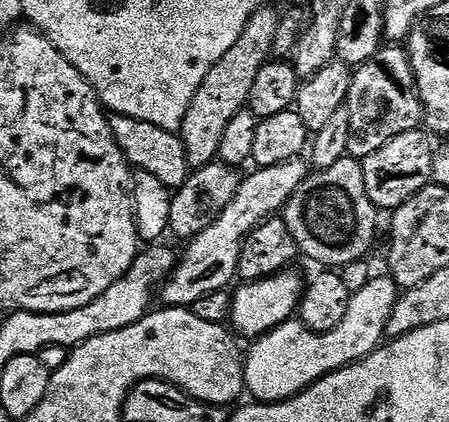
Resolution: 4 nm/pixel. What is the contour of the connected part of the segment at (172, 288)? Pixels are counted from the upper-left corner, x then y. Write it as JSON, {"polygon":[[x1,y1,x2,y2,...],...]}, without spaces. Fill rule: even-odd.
{"polygon":[[303,160,287,161,278,163,274,167,265,169,256,167,252,174,241,180,234,199,226,206,226,211,206,227,196,237,187,242,184,254,179,254,175,269,162,286,163,304,168,307,190,307,193,303,202,299,203,296,212,292,227,290,228,284,237,280,238,259,247,239,254,230,268,217,277,216,287,205,305,177,309,176,310,169]]}

